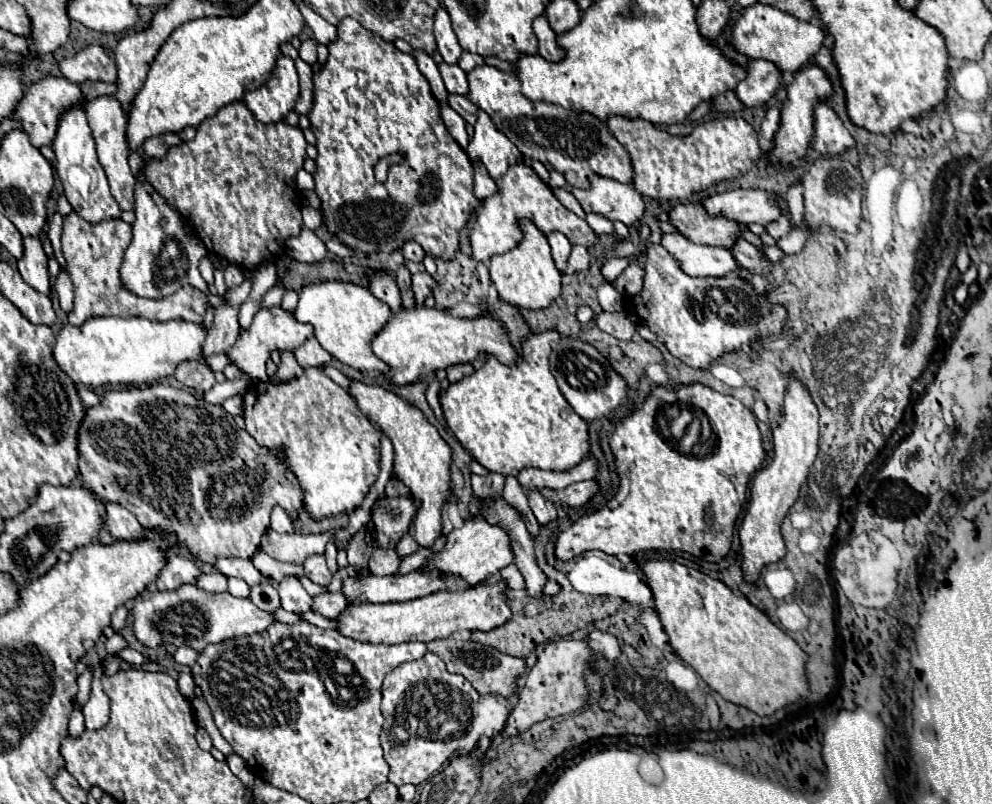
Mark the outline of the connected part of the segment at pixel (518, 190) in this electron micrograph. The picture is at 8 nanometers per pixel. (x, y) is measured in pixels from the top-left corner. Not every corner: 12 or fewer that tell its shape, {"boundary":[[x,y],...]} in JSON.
{"boundary":[[511,165],[477,209],[471,257],[521,239],[517,219],[589,247],[597,235],[531,167]]}

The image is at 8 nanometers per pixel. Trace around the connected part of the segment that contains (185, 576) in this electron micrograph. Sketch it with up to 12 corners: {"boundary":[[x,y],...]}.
{"boundary":[[171,555],[157,589],[195,585],[203,573],[195,559]]}

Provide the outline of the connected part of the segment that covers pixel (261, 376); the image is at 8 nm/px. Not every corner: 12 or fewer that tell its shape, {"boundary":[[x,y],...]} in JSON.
{"boundary":[[281,307],[259,309],[225,355],[269,381],[269,353],[294,352],[313,336]]}

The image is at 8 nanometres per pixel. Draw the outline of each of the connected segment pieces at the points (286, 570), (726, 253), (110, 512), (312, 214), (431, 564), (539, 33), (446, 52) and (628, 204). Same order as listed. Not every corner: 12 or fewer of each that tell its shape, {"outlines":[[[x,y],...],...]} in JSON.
{"outlines":[[[257,551],[251,561],[263,575],[303,577],[297,563],[279,563],[265,551]],[[679,233],[661,245],[691,277],[737,269],[727,247],[695,245]],[[105,505],[105,529],[115,539],[137,539],[145,527],[125,507]],[[301,207],[303,225],[315,229],[323,223],[319,211]],[[481,517],[449,533],[421,569],[485,583],[509,563],[507,533]],[[541,15],[533,21],[539,55],[547,61],[561,61],[563,49],[557,35]],[[439,7],[435,19],[437,49],[445,63],[457,63],[461,45],[449,13]],[[607,177],[573,189],[585,213],[625,225],[641,219],[641,195]]]}

